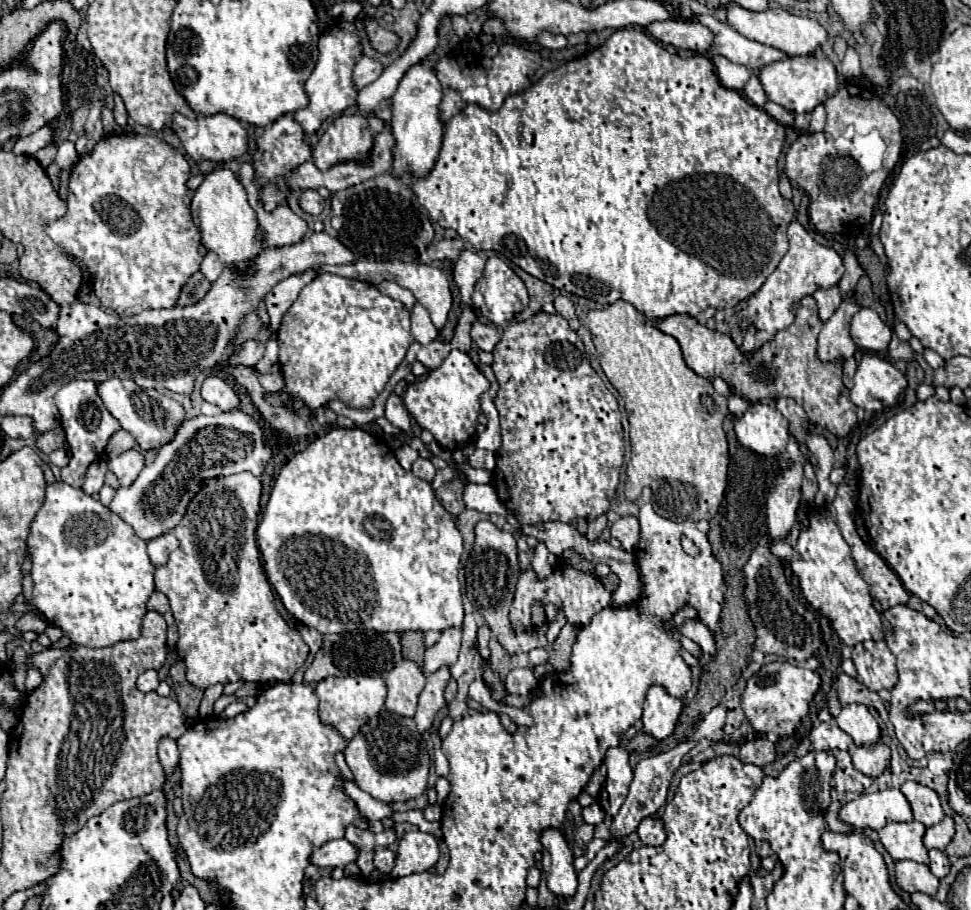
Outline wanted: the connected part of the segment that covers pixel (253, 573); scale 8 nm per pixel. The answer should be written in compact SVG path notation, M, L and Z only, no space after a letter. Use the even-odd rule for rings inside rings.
M249 472L203 484L203 492L191 500L187 516L183 516L179 528L173 532L181 542L179 548L171 552L169 562L155 572L155 584L169 598L173 618L179 628L177 654L187 664L187 680L199 690L205 690L217 682L229 684L237 680L289 682L291 676L305 664L309 654L309 648L301 640L299 632L287 626L277 612L271 586L261 566L261 554L255 540L259 498L261 482Z

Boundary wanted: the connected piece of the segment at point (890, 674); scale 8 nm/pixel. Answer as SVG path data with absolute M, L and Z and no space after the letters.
M861 642L853 648L853 662L857 668L857 680L863 682L871 692L891 690L899 682L895 656L881 642Z

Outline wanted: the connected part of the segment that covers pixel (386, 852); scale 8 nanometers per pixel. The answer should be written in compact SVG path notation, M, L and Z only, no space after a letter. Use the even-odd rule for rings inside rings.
M381 848L381 850L375 852L375 858L373 858L375 870L389 874L391 868L393 868L393 862L395 862L395 852L391 848Z

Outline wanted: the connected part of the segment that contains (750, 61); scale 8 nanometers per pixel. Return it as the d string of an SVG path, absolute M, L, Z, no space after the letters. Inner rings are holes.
M709 14L693 16L693 18L689 18L689 22L705 24L713 32L713 42L711 42L711 48L709 48L709 56L719 54L719 56L725 56L727 60L731 60L735 64L743 64L751 70L767 66L775 60L785 60L787 58L781 50L759 44L755 40L749 40L743 34L739 34L737 30L733 30L729 24L723 24Z

